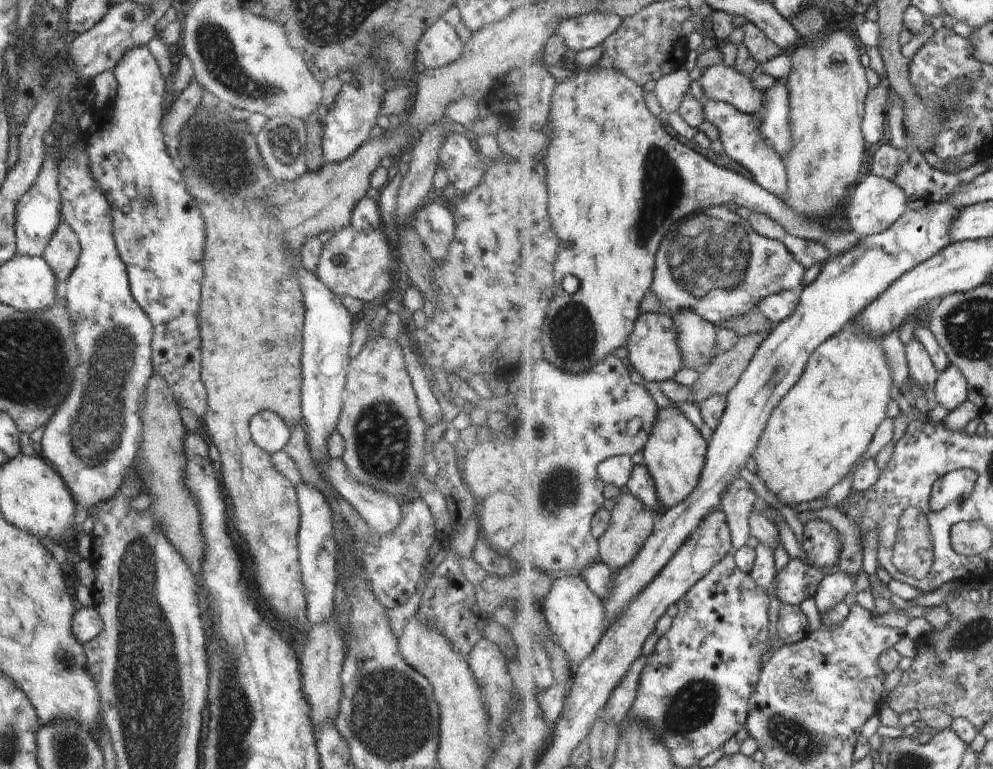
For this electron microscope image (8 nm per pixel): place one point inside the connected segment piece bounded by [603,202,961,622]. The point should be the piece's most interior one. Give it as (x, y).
(849, 284)

